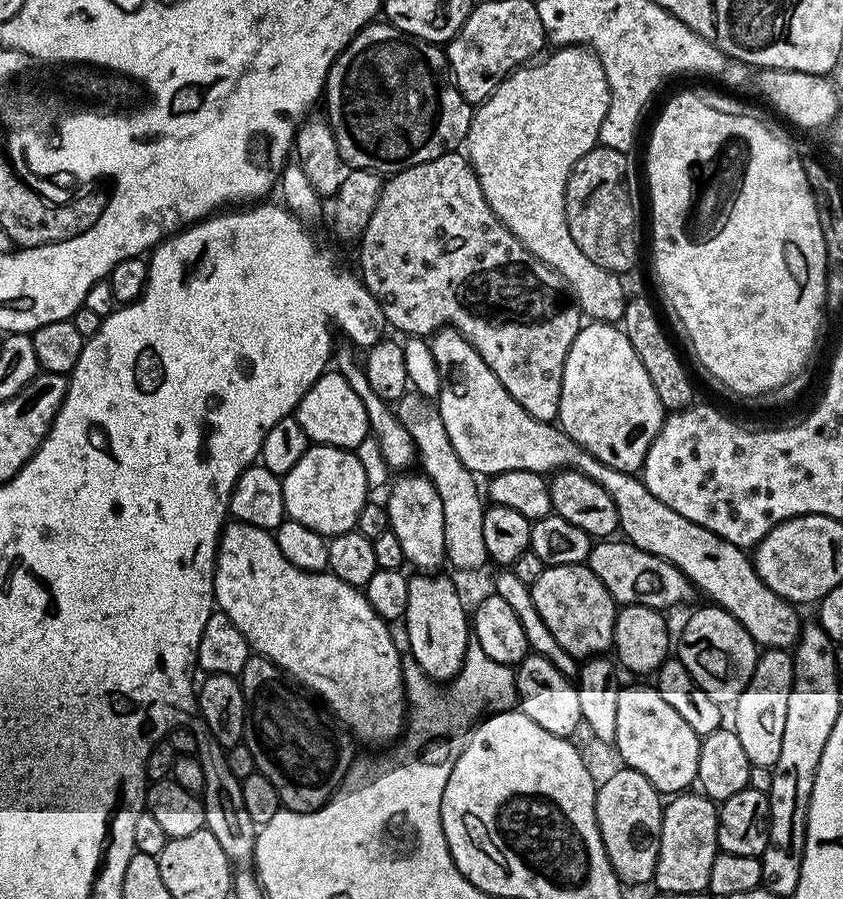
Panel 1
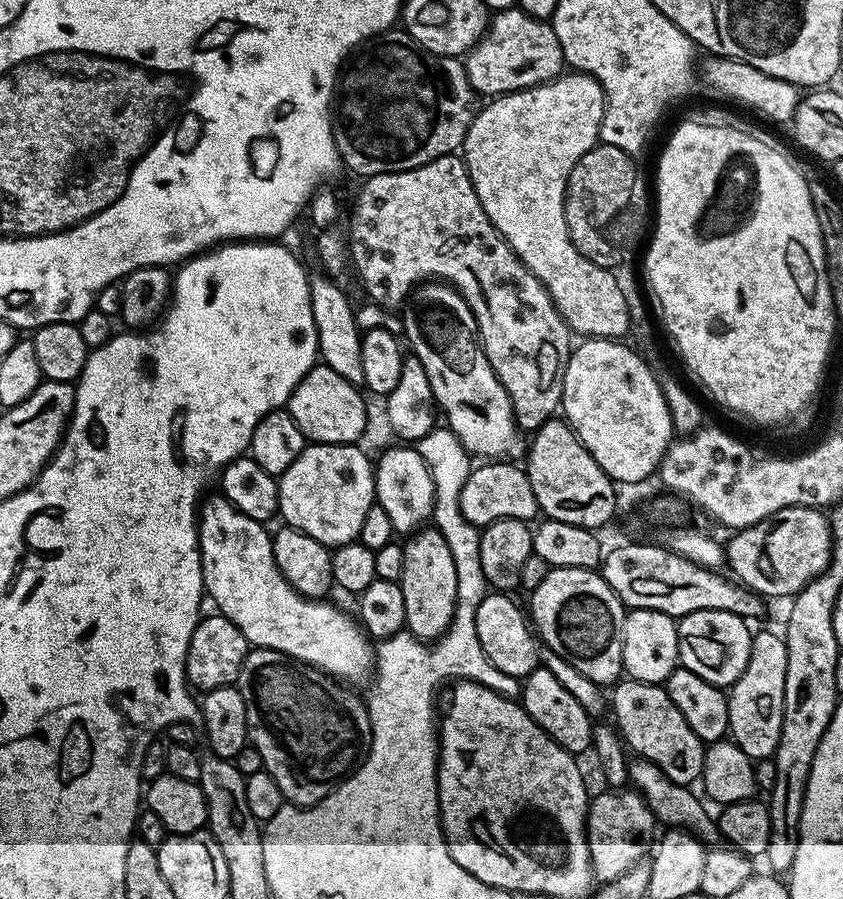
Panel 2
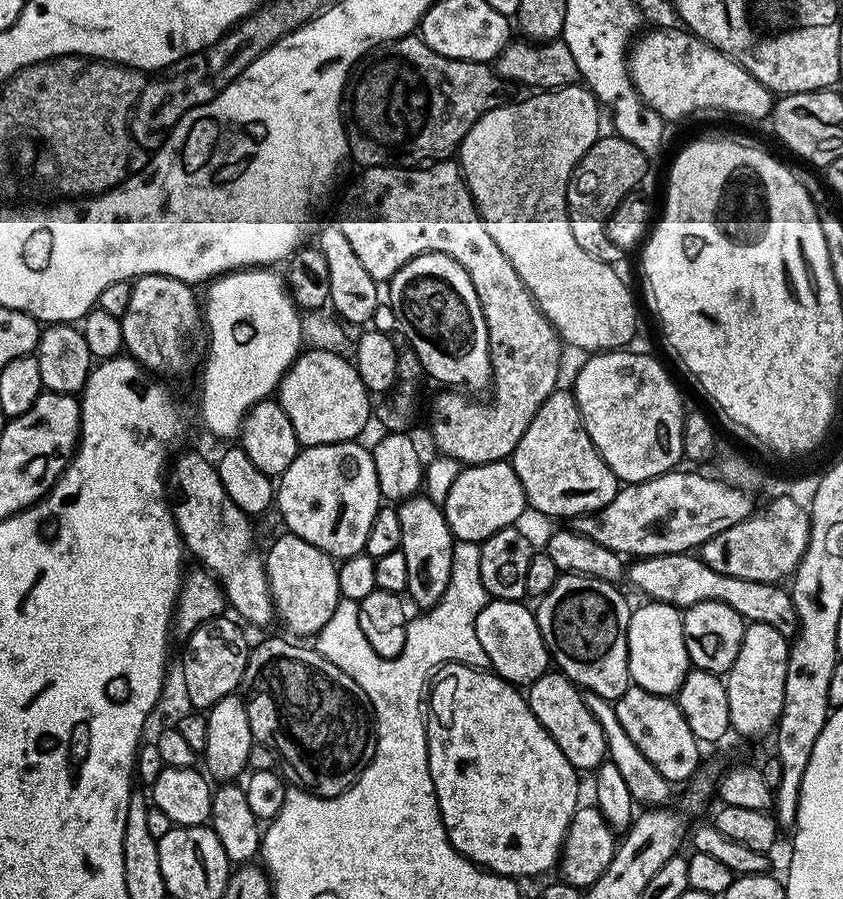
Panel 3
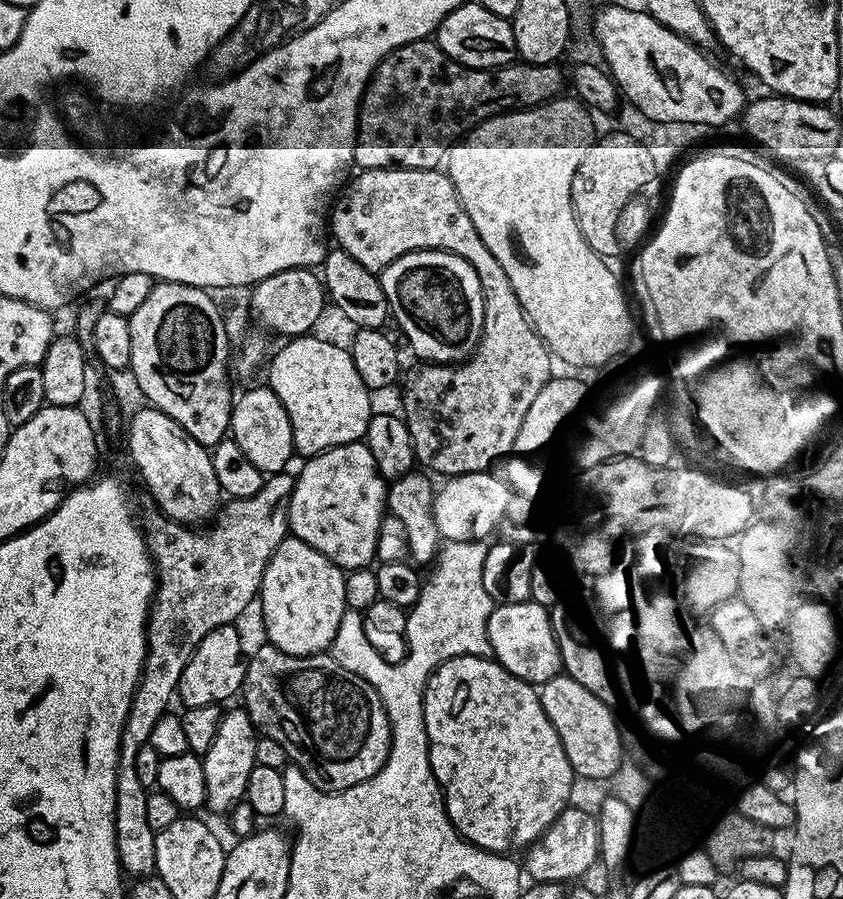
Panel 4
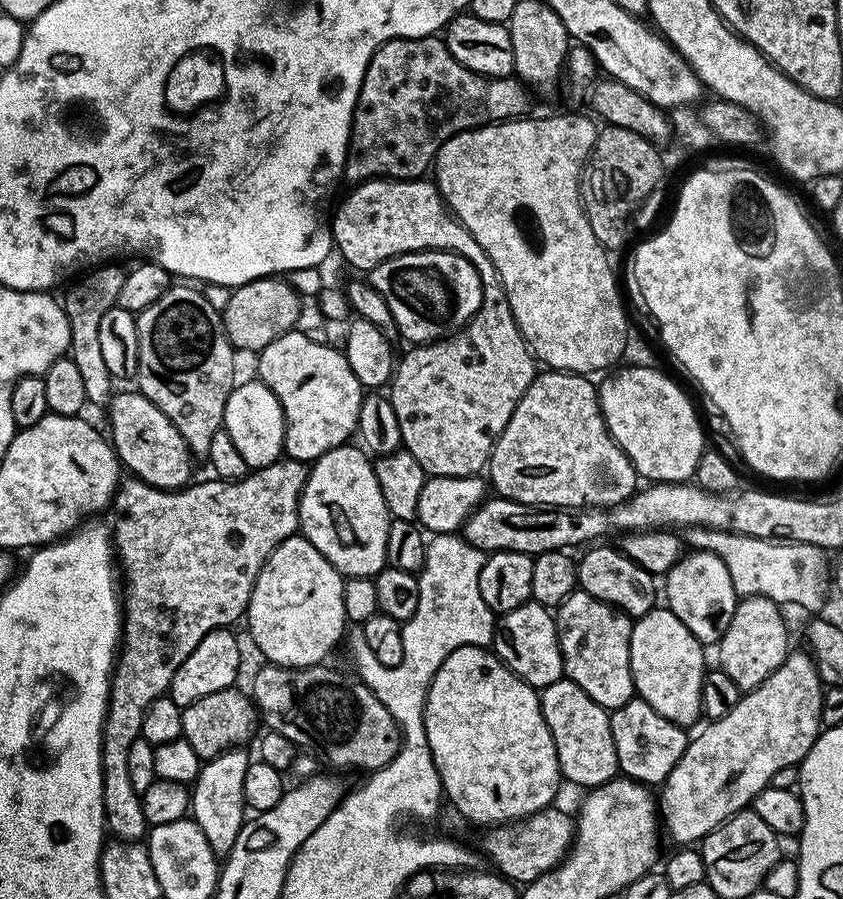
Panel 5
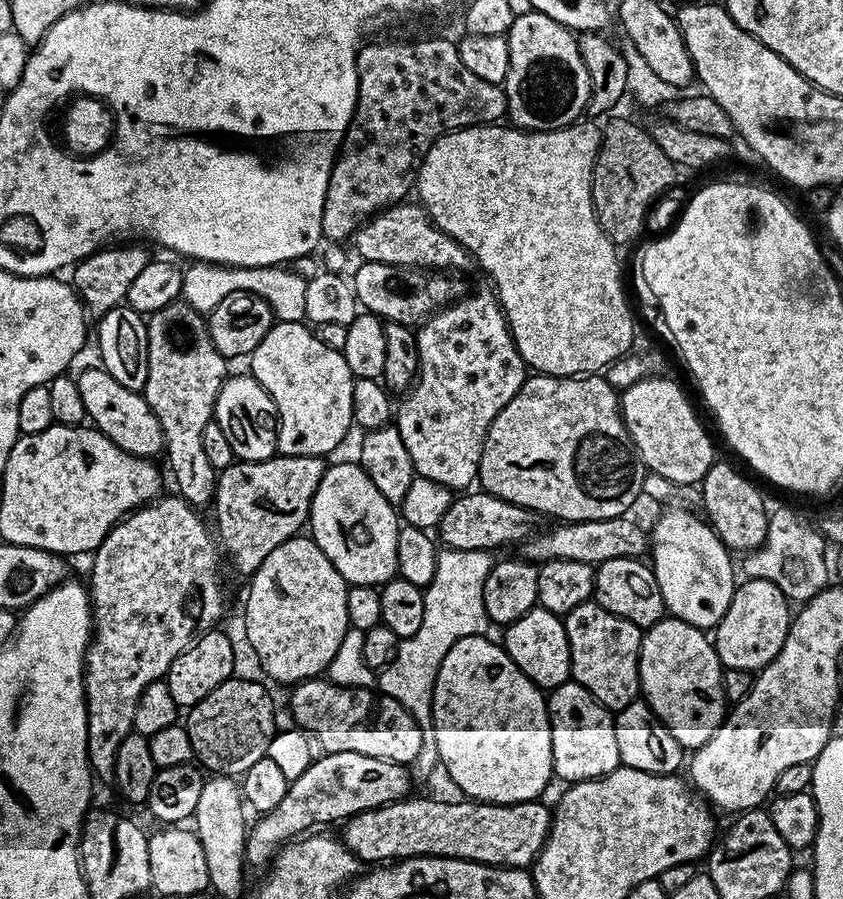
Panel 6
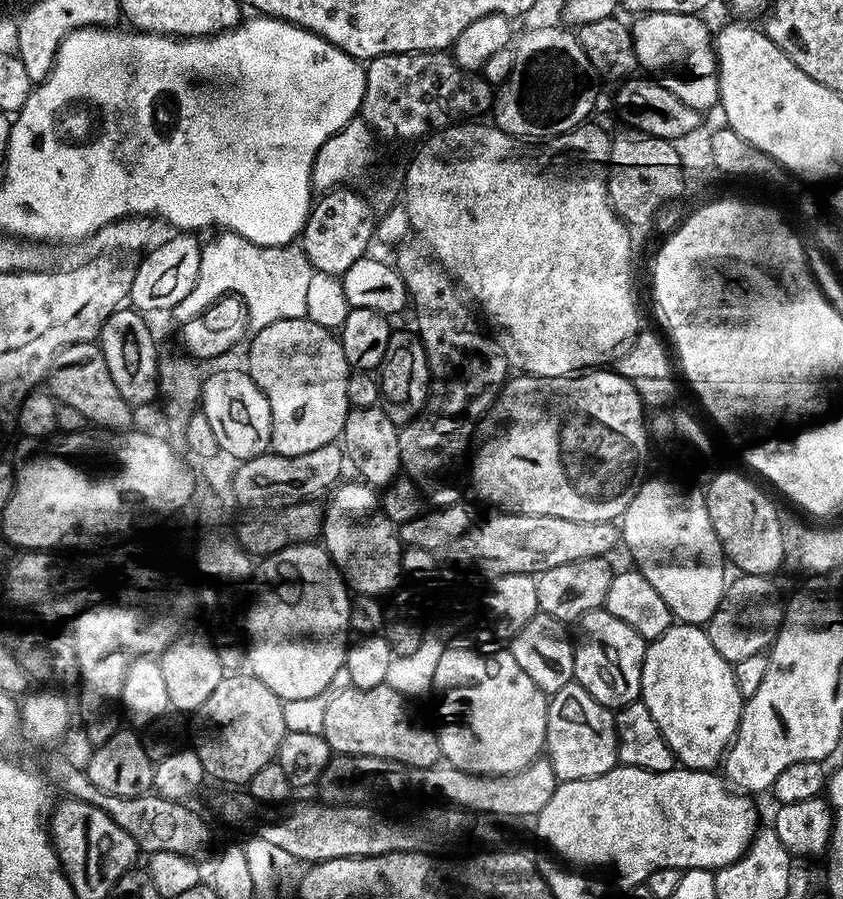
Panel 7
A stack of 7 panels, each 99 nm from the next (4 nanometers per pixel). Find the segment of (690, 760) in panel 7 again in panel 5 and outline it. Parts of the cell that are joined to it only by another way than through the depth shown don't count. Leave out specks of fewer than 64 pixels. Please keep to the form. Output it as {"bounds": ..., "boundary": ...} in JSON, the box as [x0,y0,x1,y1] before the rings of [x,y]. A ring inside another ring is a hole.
{"bounds":[630,606,705,726],"boundary":[[[666,606],[651,608],[632,625],[630,670],[635,695],[645,700],[662,718],[681,726],[701,719],[704,706],[705,645]]]}

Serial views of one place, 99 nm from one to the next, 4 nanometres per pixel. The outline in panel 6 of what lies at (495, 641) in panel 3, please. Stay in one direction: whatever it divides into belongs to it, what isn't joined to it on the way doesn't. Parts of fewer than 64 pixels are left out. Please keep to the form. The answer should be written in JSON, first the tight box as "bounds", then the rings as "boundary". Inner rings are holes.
{"bounds":[502,606,572,690],"boundary":[[[539,606],[531,608],[522,618],[503,629],[502,647],[508,657],[542,690],[557,688],[560,684],[569,683],[572,667],[570,666],[570,646],[566,638],[564,621],[557,613]]]}

